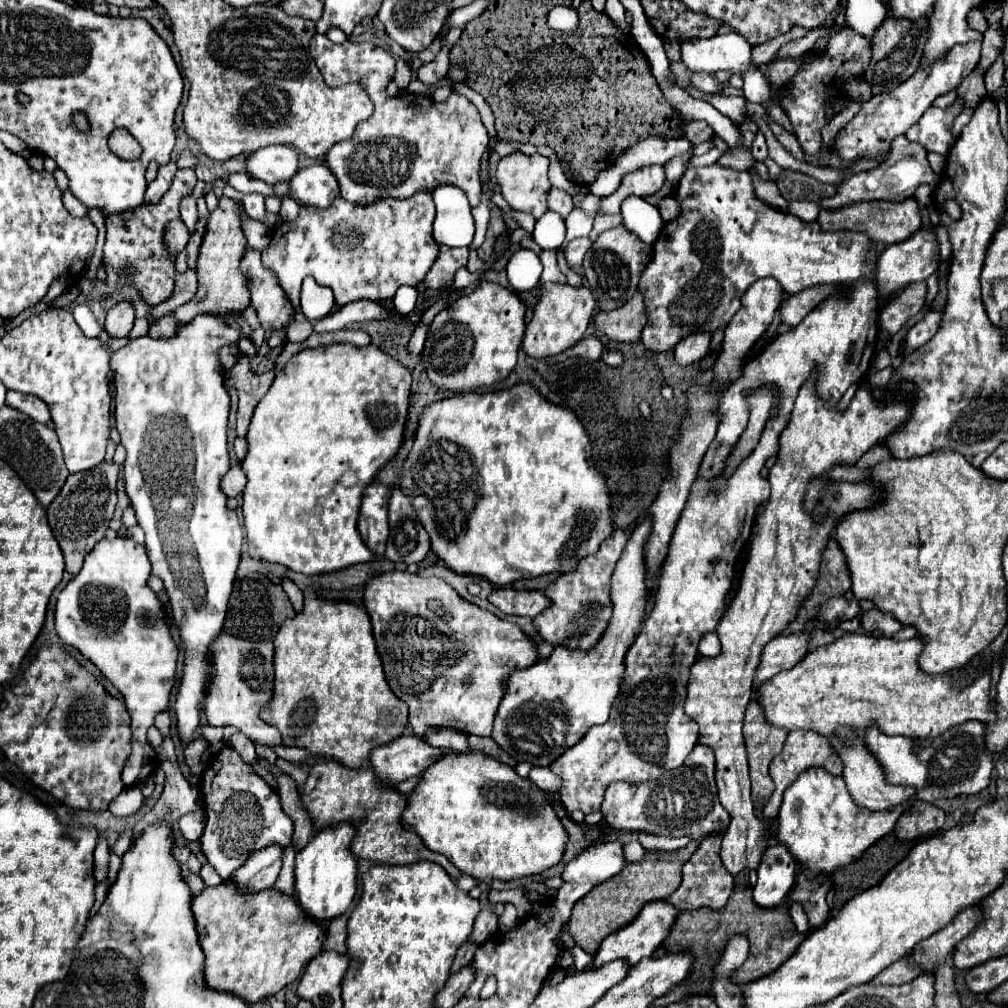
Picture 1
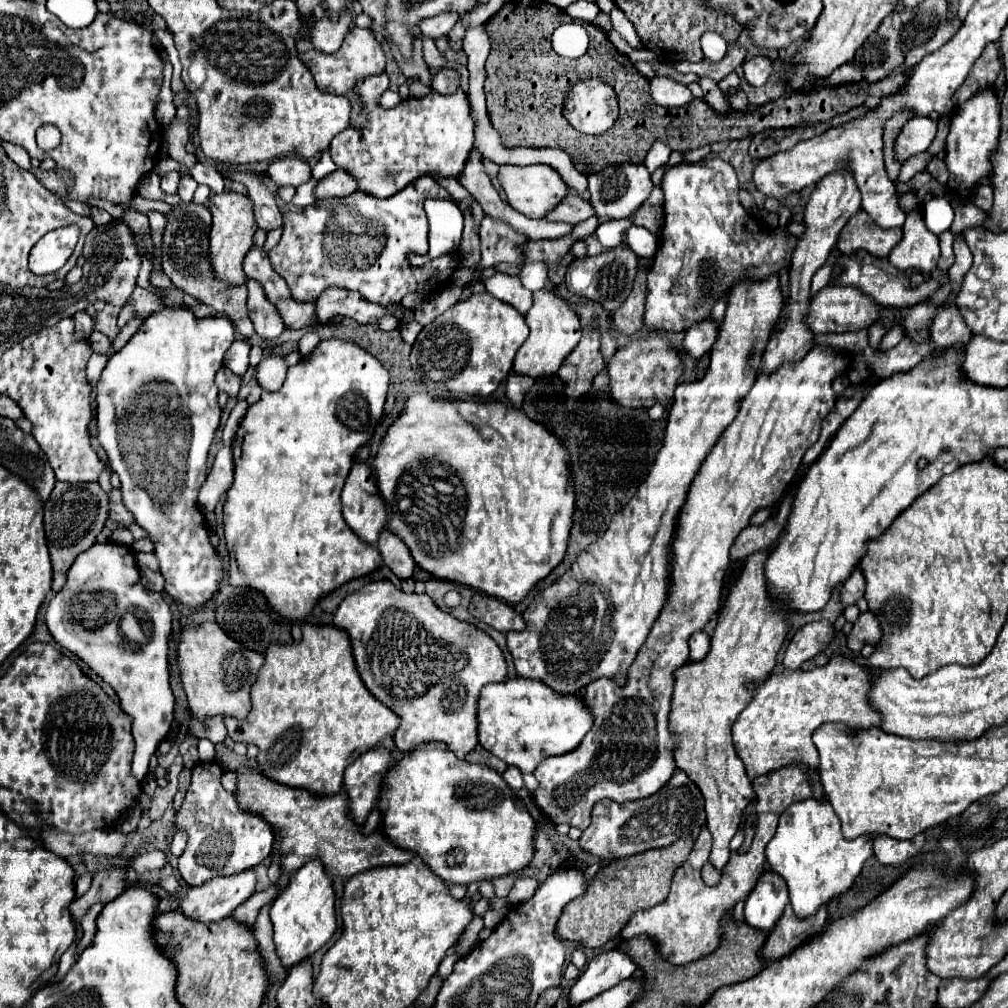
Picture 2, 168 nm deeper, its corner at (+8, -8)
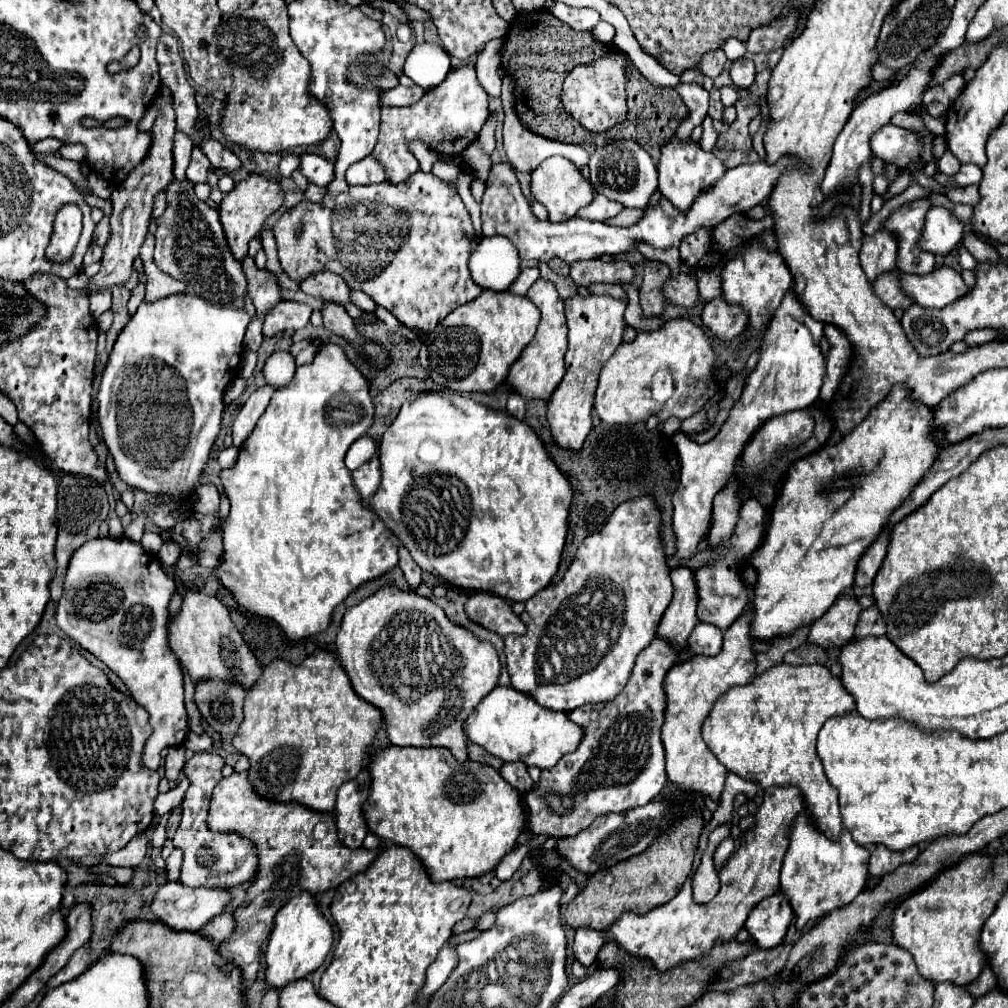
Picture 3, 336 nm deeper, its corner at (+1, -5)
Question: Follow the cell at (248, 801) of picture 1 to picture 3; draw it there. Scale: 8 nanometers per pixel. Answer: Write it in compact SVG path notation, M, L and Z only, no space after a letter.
M197 752L185 764L185 774L191 778L189 790L185 792L183 802L183 820L173 836L173 844L185 852L181 878L179 882L185 886L217 886L217 888L233 888L247 880L253 880L257 874L257 848L251 842L245 842L239 834L217 834L205 826L205 818L209 816L209 798L213 788L223 778L221 770L225 766L223 756L213 752Z

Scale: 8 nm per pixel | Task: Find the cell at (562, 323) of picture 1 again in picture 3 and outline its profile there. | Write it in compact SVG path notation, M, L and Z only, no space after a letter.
M539 278L529 288L527 298L541 310L541 322L539 322L535 338L527 344L527 348L521 352L515 366L511 368L507 382L511 384L513 390L517 390L525 398L549 398L565 376L565 364L563 364L563 356L567 352L565 304L559 292L555 290L555 286L545 278Z

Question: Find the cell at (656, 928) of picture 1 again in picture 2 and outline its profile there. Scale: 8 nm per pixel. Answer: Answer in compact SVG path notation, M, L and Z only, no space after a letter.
M618 949L596 955L586 965L584 973L580 973L576 983L570 987L568 1005L578 1007L580 1003L596 997L598 993L632 977L634 971L634 961L630 961L630 957L626 957L624 953L618 953Z

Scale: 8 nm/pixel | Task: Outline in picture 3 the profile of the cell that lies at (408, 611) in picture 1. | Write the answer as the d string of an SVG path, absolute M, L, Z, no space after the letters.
M385 586L349 608L337 634L337 656L349 674L355 692L383 712L385 728L395 746L445 746L459 762L467 762L469 738L465 738L465 718L499 682L501 662L495 646L477 638L467 628L451 622L447 614L429 598Z

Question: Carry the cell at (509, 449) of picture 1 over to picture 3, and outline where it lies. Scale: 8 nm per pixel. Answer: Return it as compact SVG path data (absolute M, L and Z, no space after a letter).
M421 392L413 402L405 402L401 406L401 412L397 414L395 422L387 428L383 434L383 440L379 444L379 460L381 460L381 484L375 496L371 498L371 508L375 514L385 522L385 526L401 540L401 544L411 552L413 560L427 572L431 572L437 578L443 578L449 586L459 590L479 590L479 592L493 592L497 596L503 596L513 602L527 602L533 598L533 594L541 592L555 576L563 546L567 540L567 526L569 526L569 506L573 498L573 490L569 480L563 476L563 472L557 468L551 454L545 450L545 444L537 434L531 430L531 426L507 412L487 408L479 402L467 400L467 412L449 402L441 392Z

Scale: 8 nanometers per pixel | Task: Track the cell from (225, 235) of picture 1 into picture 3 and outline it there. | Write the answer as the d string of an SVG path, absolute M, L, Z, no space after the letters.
M259 174L247 176L243 182L235 184L235 188L223 198L223 202L219 206L219 216L221 216L221 224L223 224L223 232L225 232L229 250L233 252L233 256L239 262L243 262L243 258L247 256L249 240L261 234L267 216L273 214L281 206L281 202L283 202L283 198L281 198L279 182L273 178L259 176Z

